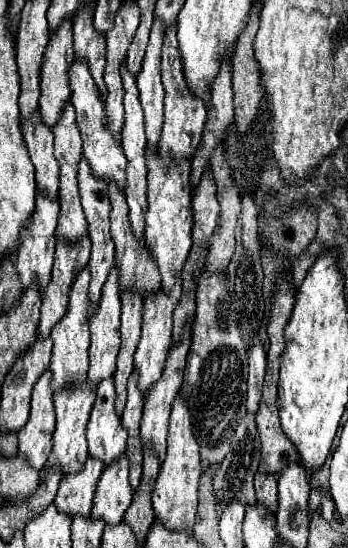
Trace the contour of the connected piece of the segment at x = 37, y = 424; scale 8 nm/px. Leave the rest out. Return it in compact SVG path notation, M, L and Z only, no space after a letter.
M45 369L33 387L29 421L19 431L19 453L23 453L23 457L27 457L35 469L41 469L49 459L53 431L55 407L51 399L51 369Z

